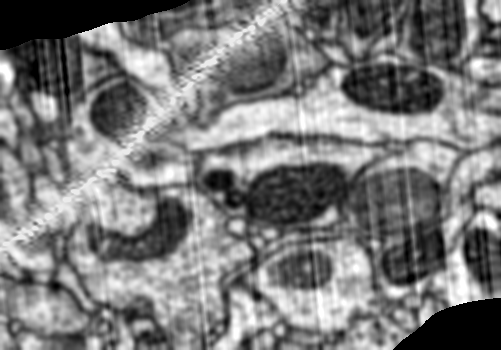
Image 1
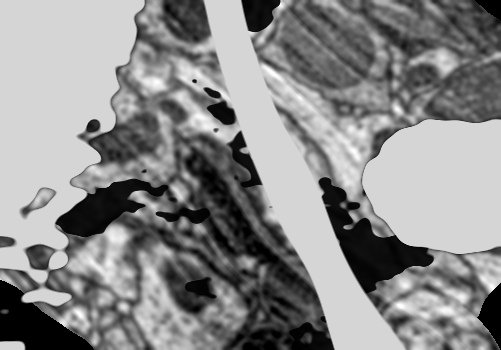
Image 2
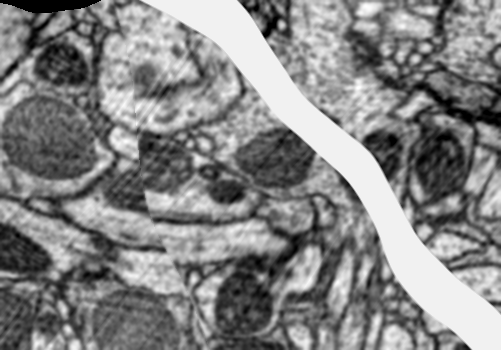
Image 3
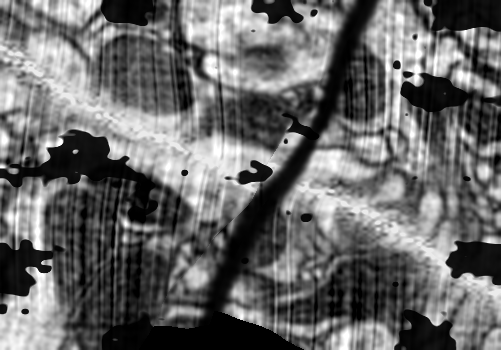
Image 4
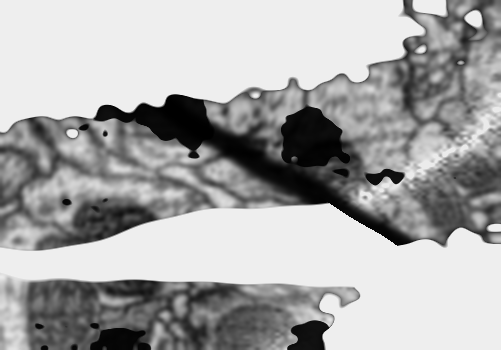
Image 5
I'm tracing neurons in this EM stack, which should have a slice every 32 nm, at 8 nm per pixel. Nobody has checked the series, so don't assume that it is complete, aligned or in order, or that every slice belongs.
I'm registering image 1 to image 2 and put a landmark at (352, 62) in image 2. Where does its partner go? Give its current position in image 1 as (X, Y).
(266, 47)

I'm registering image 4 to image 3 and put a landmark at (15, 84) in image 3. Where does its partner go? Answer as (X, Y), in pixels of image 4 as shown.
(100, 29)

